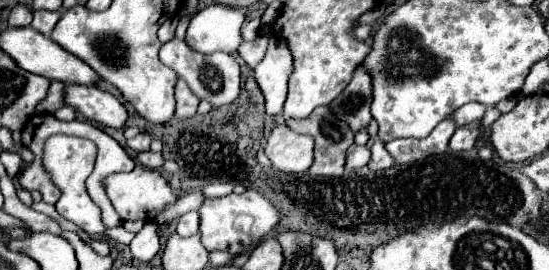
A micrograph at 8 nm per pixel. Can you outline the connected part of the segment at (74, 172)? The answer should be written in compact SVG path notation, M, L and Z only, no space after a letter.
M51 136L47 142L45 142L45 154L43 154L43 164L47 170L57 170L55 172L55 184L61 188L61 198L59 202L55 204L57 212L75 222L79 228L83 228L87 234L91 236L103 236L105 234L105 224L101 220L101 210L93 204L93 200L89 198L87 190L85 190L85 170L93 170L93 164L95 164L95 144L91 140L85 140L85 138L73 138L73 136Z

